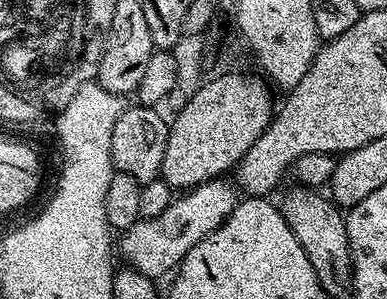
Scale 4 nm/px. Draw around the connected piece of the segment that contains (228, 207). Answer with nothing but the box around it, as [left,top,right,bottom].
[117,176,237,279]

